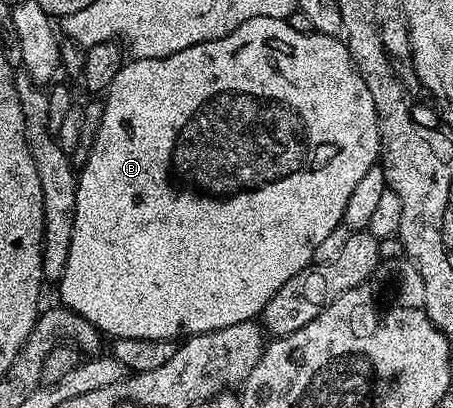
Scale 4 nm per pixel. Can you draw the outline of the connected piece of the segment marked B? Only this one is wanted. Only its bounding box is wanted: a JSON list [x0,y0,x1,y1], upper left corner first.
[57,17,382,340]

